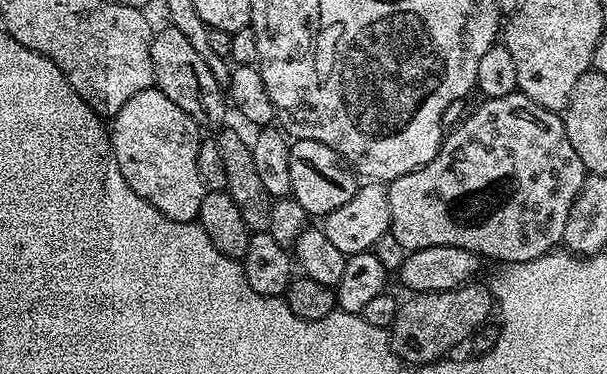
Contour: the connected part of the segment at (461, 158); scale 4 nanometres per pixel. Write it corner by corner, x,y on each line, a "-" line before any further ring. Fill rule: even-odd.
518,90
505,94
501,98
484,99
482,103
483,105
456,132
448,131
444,135
438,154
429,163
409,174
401,174
401,178
387,184
390,232
408,252
416,252
425,246
457,246
461,250
477,253
480,258
487,259
488,256
489,259
499,260
498,262
503,264
516,264
541,258
545,253
558,249
563,243
565,222
569,222
569,210
583,188
585,169
581,158
577,158
577,150
573,150
573,145
569,142
569,134
565,134
562,115
545,110
545,106
537,106
537,102
533,102
524,92

